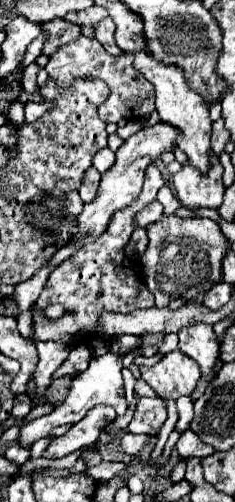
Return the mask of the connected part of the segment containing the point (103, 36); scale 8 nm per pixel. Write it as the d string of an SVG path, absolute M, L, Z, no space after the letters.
M107 17L107 19L103 19L97 27L95 27L95 37L97 37L97 41L105 47L105 51L109 53L109 55L121 55L123 51L117 47L117 43L115 43L115 39L113 39L113 33L115 33L115 23Z

